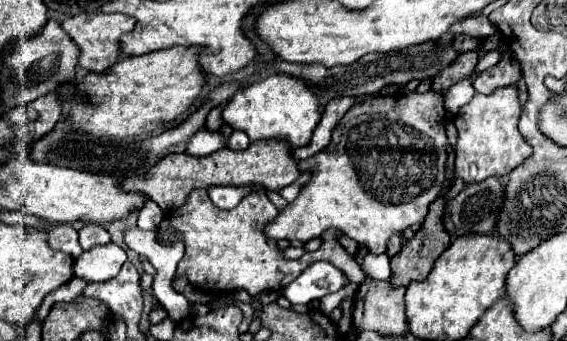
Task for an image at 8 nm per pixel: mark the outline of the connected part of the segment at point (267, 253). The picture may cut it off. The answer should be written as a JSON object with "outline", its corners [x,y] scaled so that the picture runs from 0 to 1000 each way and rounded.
{"outline":[[[340,560],[330,595],[309,619],[302,619],[287,642],[287,666],[309,672],[323,683],[326,754],[316,765],[312,806],[330,806],[333,830],[358,853],[414,853],[432,848],[439,865],[453,865],[464,853],[499,853],[520,806],[531,806],[549,771],[573,760],[601,783],[623,830],[640,830],[644,801],[626,765],[626,754],[598,713],[601,677],[580,672],[566,689],[566,724],[556,742],[538,742],[524,765],[510,765],[496,748],[489,713],[467,689],[467,666],[492,630],[492,613],[474,589],[467,560],[453,560],[436,572],[414,613],[393,619],[379,607],[365,572],[365,560]]]}

